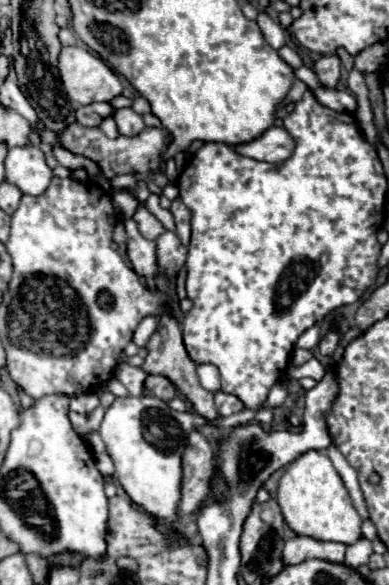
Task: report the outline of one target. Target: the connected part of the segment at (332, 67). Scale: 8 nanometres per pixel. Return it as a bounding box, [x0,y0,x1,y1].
[314,54,340,88]

